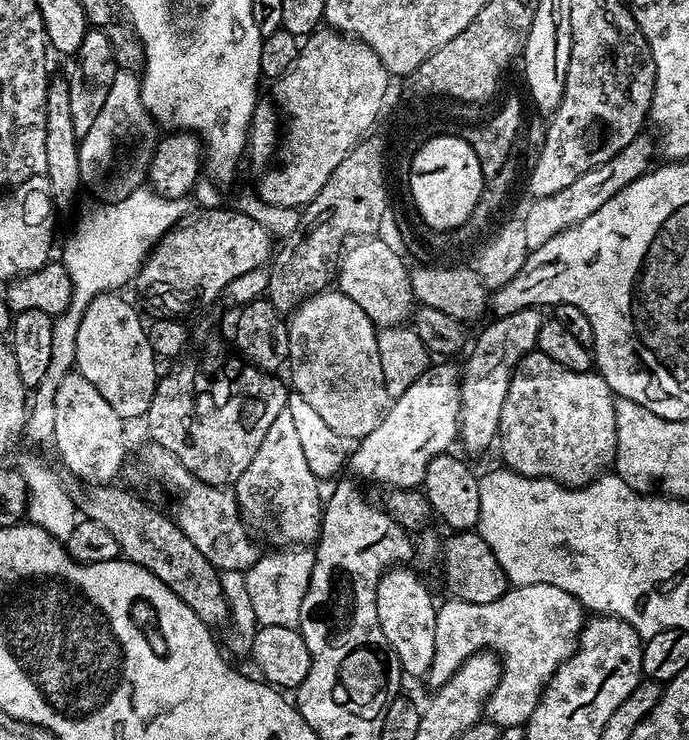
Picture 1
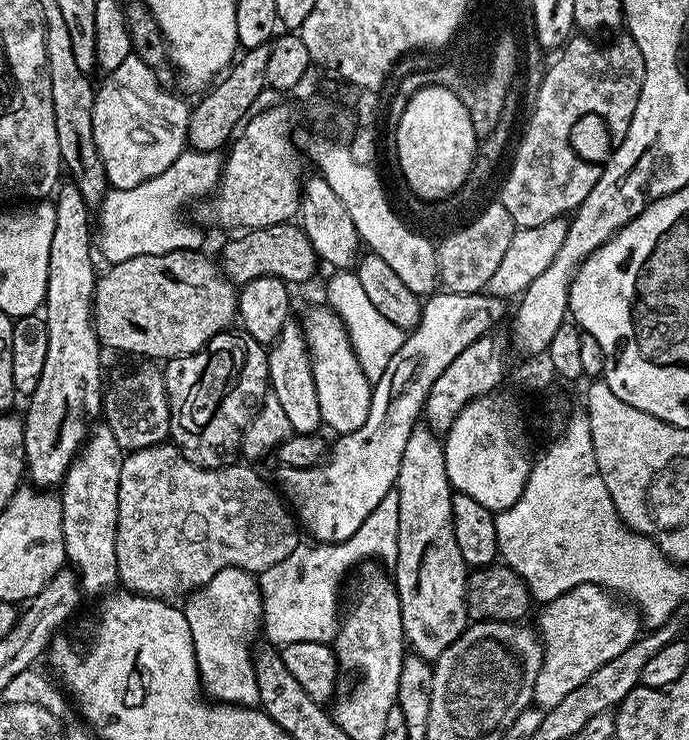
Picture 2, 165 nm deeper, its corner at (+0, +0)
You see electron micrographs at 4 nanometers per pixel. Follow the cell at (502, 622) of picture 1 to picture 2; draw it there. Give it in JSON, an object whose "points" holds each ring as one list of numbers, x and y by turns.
{"points":[[598,584,574,586,574,590,547,601,541,608,538,632,544,646,544,665,538,670,532,699,544,710,558,706,570,690,578,690,598,666,618,658,642,632,640,613,635,607]]}

